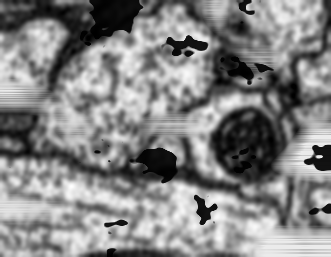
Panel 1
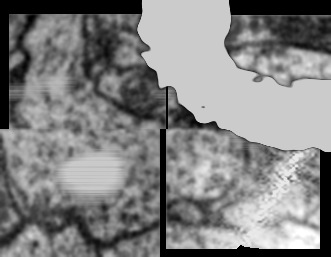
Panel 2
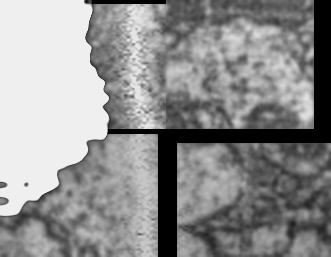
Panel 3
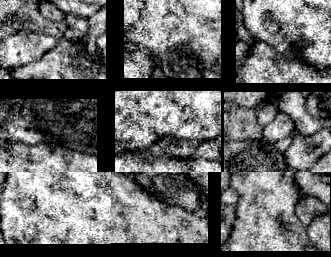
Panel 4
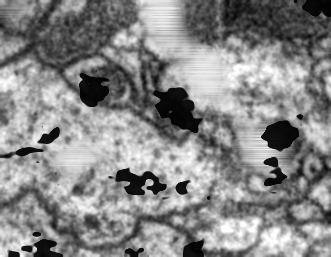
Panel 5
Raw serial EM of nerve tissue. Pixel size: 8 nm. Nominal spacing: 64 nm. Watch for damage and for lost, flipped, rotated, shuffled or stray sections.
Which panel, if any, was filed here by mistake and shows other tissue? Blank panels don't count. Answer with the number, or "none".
1

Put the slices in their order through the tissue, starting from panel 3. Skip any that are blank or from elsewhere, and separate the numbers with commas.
3, 5, 2, 4

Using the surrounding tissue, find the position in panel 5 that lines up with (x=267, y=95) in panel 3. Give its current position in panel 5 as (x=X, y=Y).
(x=274, y=108)

